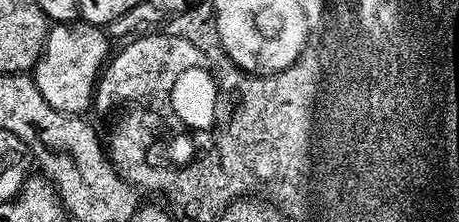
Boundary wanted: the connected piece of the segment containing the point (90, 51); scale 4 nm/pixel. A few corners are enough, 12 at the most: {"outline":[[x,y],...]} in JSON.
{"outline":[[55,22],[33,71],[62,114],[86,115],[109,58],[94,22]]}

